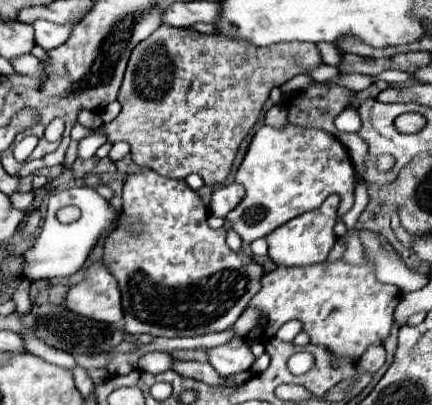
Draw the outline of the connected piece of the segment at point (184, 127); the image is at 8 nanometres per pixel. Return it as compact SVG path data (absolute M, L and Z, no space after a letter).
M164 23L132 51L118 95L122 111L114 121L102 127L102 133L110 143L130 143L132 159L140 167L154 169L170 179L186 179L190 173L198 173L206 185L214 187L224 183L230 175L238 145L256 125L270 89L274 85L284 85L294 75L310 73L320 65L320 51L314 43L276 43L270 47L256 47L242 39L204 35L194 29L178 29Z

